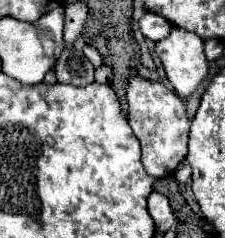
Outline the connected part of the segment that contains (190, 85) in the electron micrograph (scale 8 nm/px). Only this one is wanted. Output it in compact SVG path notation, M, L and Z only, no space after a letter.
M173 28L165 40L157 42L155 52L163 62L169 82L181 98L193 96L193 92L209 74L205 44L193 32Z

